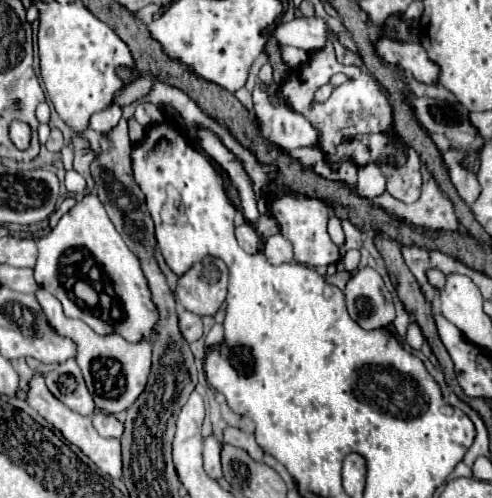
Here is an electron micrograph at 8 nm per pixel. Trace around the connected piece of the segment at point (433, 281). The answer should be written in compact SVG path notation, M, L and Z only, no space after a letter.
M428 269L426 271L426 277L428 277L428 283L432 285L432 287L436 287L436 289L444 289L444 285L446 285L446 277L444 277L444 273L442 271L438 271L438 269Z

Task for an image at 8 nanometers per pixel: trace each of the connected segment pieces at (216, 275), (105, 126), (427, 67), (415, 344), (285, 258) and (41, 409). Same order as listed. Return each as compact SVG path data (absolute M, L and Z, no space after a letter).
M206 257L178 279L176 301L200 317L214 315L226 299L226 287L228 269L224 261Z
M110 105L106 111L100 111L100 113L92 115L92 119L90 119L90 129L100 131L100 133L110 131L110 129L120 121L120 117L122 117L120 105Z
M382 37L374 47L384 63L410 71L422 83L438 81L438 67L426 57L426 51L420 43L400 43L396 39Z
M412 321L410 327L408 327L408 335L406 335L406 343L412 347L412 349L420 349L422 343L424 343L424 337L422 337L422 331L420 327Z
M272 235L264 243L264 255L266 255L268 263L272 263L272 265L290 263L292 261L292 245L282 235Z
M34 375L34 379L30 381L30 391L28 391L28 405L34 407L54 429L58 429L70 443L74 443L92 463L96 463L96 467L114 477L114 479L120 479L122 477L122 455L120 455L120 441L110 437L100 437L98 431L92 427L90 419L88 417L82 417L78 413L74 413L72 409L68 409L66 405L62 405L62 401L58 401L48 389L46 389L46 383L44 383L44 377L42 375Z

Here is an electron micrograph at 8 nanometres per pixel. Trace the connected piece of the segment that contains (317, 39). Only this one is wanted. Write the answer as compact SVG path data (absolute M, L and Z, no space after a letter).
M296 17L292 21L280 21L268 29L280 45L300 47L304 51L320 49L328 39L328 23L316 17Z

